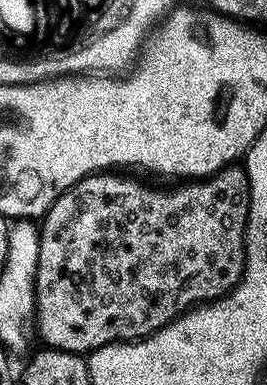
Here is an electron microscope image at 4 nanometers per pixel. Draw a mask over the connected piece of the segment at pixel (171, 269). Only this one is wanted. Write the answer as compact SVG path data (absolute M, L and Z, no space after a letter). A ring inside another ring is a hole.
M243 166L222 168L206 180L179 182L175 188L162 192L159 188L150 188L139 180L130 180L130 175L116 174L114 171L97 172L78 180L68 192L62 192L51 203L50 210L41 218L39 230L39 274L35 277L35 302L37 305L37 336L48 349L90 354L106 344L118 344L125 340L144 340L152 336L158 328L163 328L171 320L178 320L184 312L190 312L193 306L206 304L220 299L231 291L243 277L243 263L249 258L245 247L247 239L247 215L251 205L251 191L247 169Z

